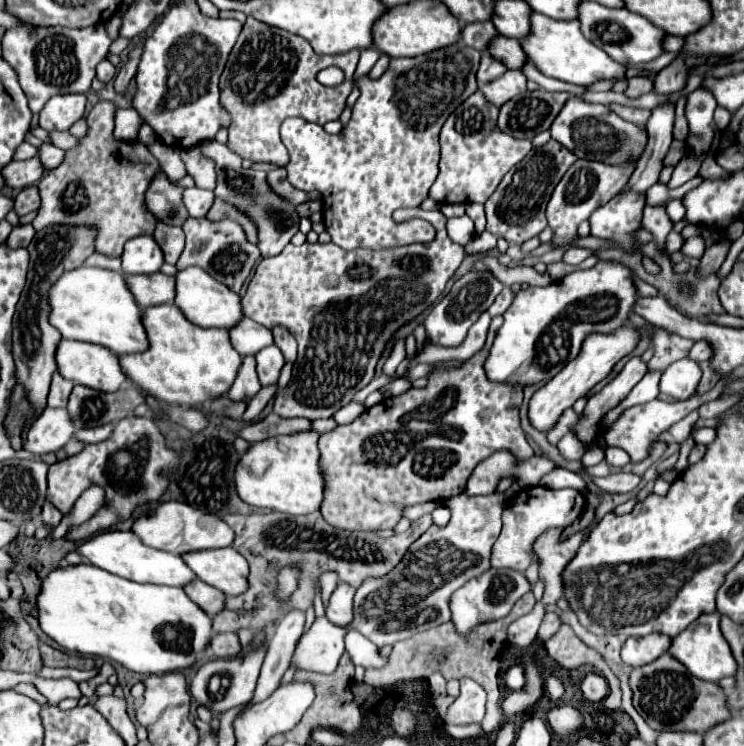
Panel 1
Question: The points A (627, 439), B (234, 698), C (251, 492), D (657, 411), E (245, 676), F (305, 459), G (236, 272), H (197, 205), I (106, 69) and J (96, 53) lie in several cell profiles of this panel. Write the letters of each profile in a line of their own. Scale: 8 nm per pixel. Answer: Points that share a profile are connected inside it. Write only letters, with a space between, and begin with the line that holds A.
A D
B E
C F
G
H
I
J

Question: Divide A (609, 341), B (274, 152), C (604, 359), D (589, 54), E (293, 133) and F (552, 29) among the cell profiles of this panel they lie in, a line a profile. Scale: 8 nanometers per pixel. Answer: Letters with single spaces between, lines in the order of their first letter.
A C
B
D F
E

